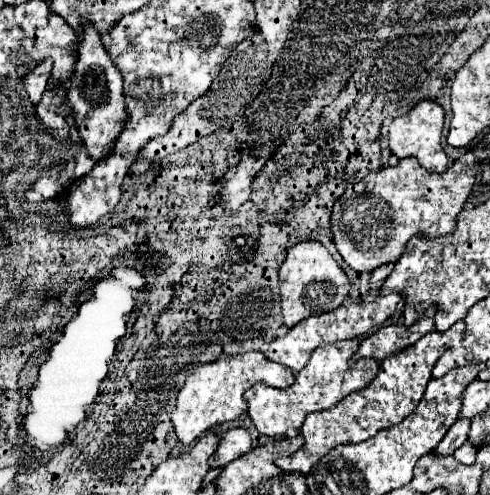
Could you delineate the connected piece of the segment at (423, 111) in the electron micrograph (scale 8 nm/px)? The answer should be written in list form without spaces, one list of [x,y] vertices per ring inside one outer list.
[[[422,99],[412,111],[408,111],[402,117],[396,117],[390,123],[390,137],[388,137],[390,151],[400,159],[416,157],[424,169],[442,173],[448,169],[448,157],[442,149],[442,127],[444,127],[444,109],[430,99]]]

